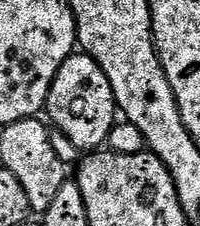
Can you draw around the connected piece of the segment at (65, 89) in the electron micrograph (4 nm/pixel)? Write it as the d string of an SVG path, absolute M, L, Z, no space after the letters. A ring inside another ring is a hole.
M82 52L68 56L49 88L45 114L50 125L65 132L81 152L95 152L106 147L103 145L115 126L117 107L113 88L109 88L109 76L101 72L97 60Z

